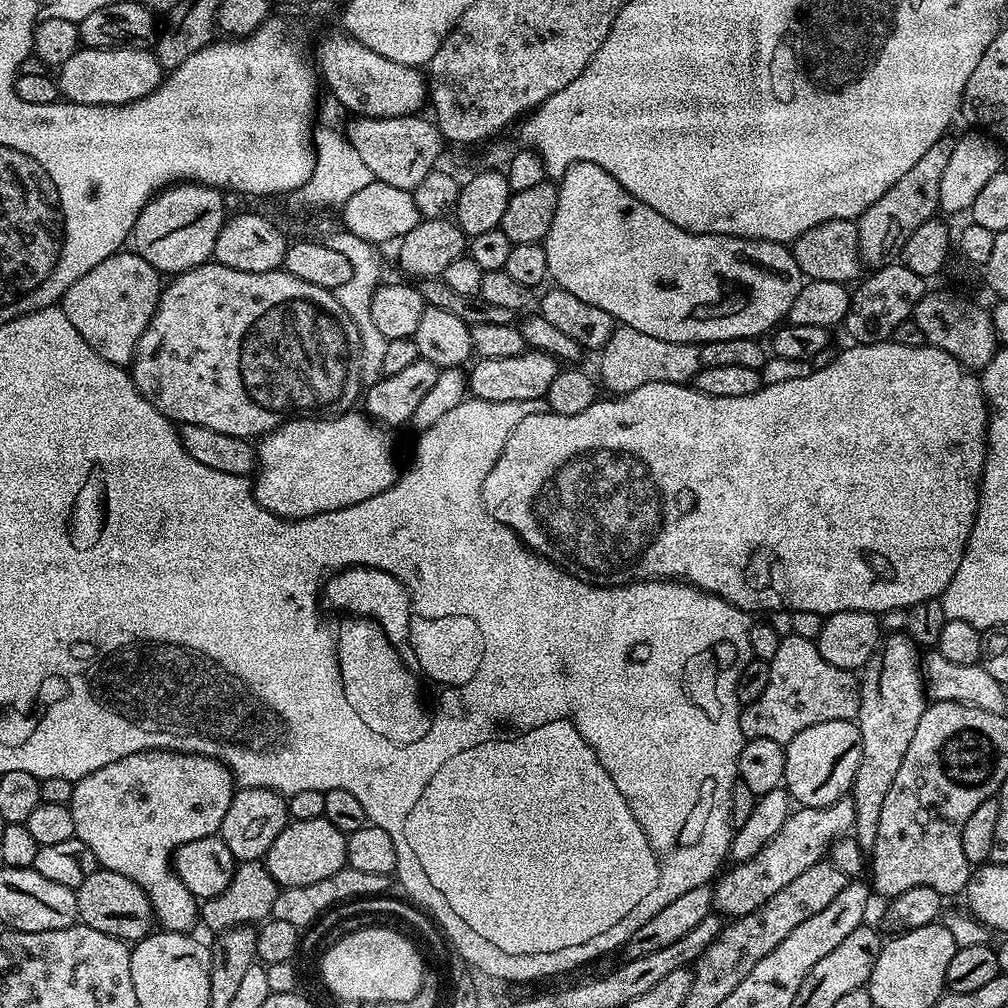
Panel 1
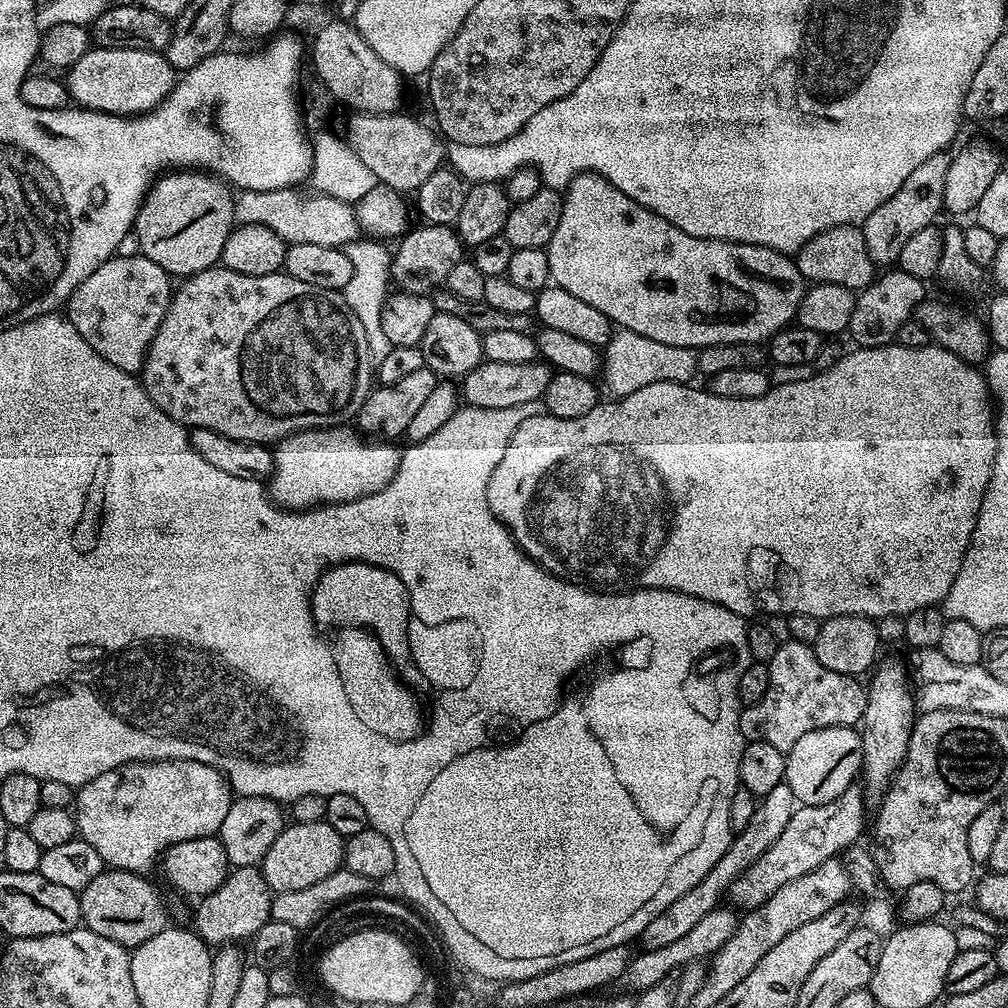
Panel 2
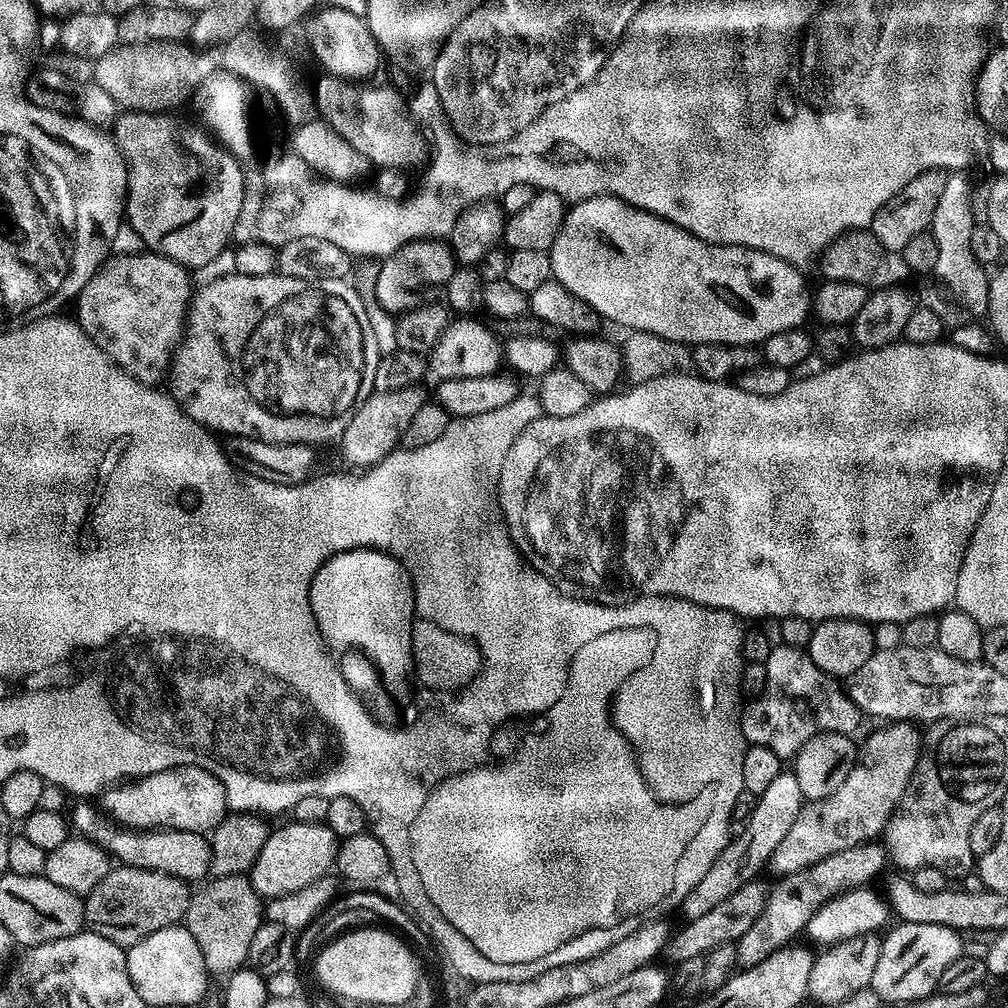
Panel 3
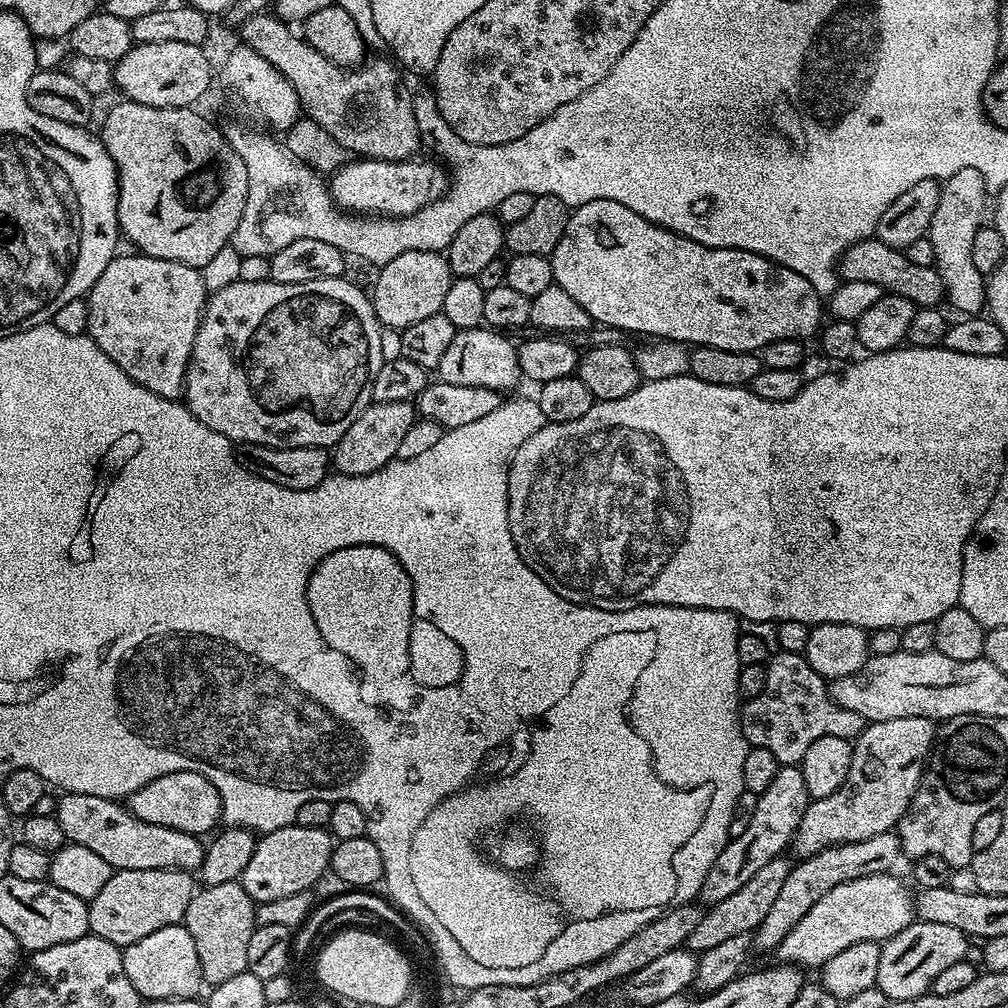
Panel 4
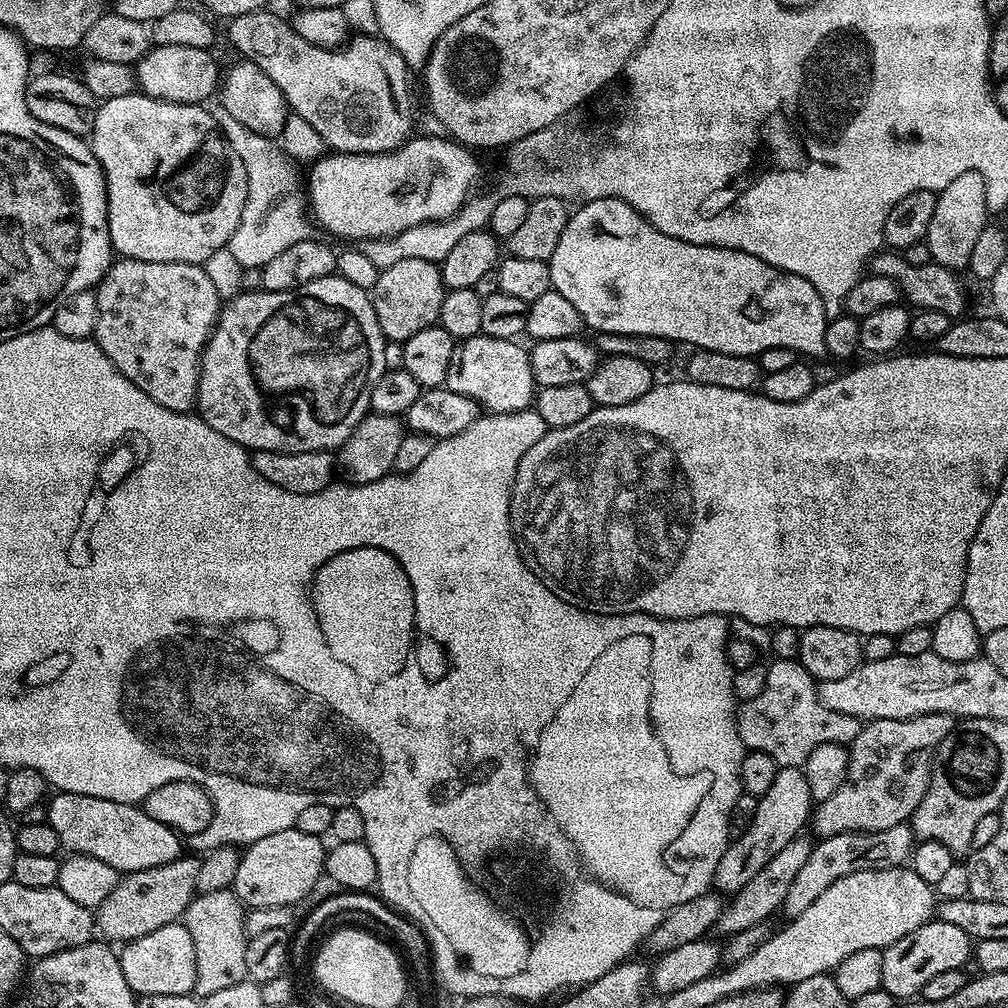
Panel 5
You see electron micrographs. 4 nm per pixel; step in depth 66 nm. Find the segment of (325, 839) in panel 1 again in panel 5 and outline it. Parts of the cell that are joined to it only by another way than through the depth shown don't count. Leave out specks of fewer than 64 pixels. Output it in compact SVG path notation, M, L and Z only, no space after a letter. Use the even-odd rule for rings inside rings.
M297 828L278 830L278 834L258 838L258 842L243 849L231 891L235 892L241 904L248 908L296 906L299 900L304 900L311 894L312 887L324 876L324 843L321 837L302 834L302 830Z

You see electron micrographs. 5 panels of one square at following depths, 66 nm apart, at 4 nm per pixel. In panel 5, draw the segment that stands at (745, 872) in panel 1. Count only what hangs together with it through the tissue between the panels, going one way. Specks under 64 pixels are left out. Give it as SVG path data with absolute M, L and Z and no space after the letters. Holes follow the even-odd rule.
M926 714L925 716L906 718L905 720L873 720L865 723L860 729L858 738L854 738L854 742L850 745L846 782L842 782L842 786L838 786L838 790L834 790L834 794L830 794L830 798L819 801L819 803L815 805L810 817L810 828L813 828L813 830L817 832L815 835L823 838L825 836L833 836L834 834L846 834L847 832L877 832L878 830L890 830L890 826L898 826L899 824L911 821L914 810L922 802L922 798L928 789L928 783L932 777L932 765L936 758L936 751L940 749L940 744L952 732L953 727L953 717L947 716L946 714Z

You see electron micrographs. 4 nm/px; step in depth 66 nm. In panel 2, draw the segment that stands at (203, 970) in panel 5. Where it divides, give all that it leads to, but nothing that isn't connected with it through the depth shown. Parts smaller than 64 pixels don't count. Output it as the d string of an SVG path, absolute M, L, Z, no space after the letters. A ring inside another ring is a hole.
M258 866L232 868L218 890L209 896L199 897L194 931L209 946L232 946L237 943L235 940L251 941L253 934L272 919L273 895Z

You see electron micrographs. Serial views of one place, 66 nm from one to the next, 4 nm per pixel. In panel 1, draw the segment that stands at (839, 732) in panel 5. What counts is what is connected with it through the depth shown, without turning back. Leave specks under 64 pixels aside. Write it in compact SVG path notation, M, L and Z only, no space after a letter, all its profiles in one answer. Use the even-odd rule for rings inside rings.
M793 635L783 637L774 658L768 661L768 669L770 682L766 682L766 691L762 694L762 698L747 705L740 713L740 725L745 740L770 738L770 742L787 746L794 738L794 734L802 734L806 726L818 726L818 722L855 721L859 717L860 680L857 673L847 672L838 666L830 666L830 662L822 658L816 641Z

